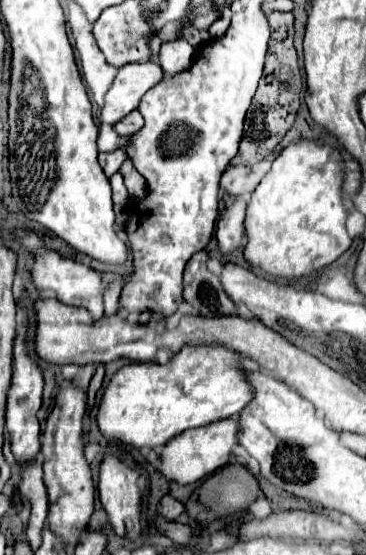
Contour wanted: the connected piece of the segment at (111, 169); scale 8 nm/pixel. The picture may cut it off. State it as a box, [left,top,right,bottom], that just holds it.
[98,149,126,177]

